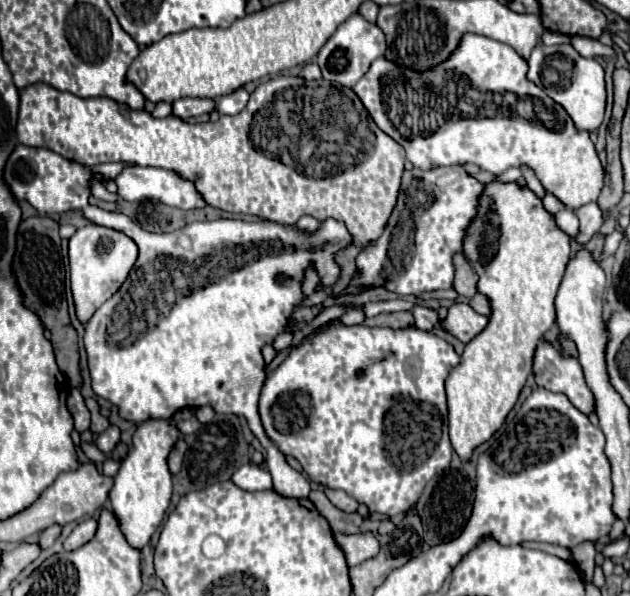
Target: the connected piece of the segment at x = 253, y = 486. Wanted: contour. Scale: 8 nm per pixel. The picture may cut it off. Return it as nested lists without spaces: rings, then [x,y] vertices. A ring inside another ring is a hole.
[[[242,465],[234,473],[234,483],[244,489],[244,491],[262,491],[262,489],[272,489],[272,479],[268,469],[258,467],[258,465]]]

